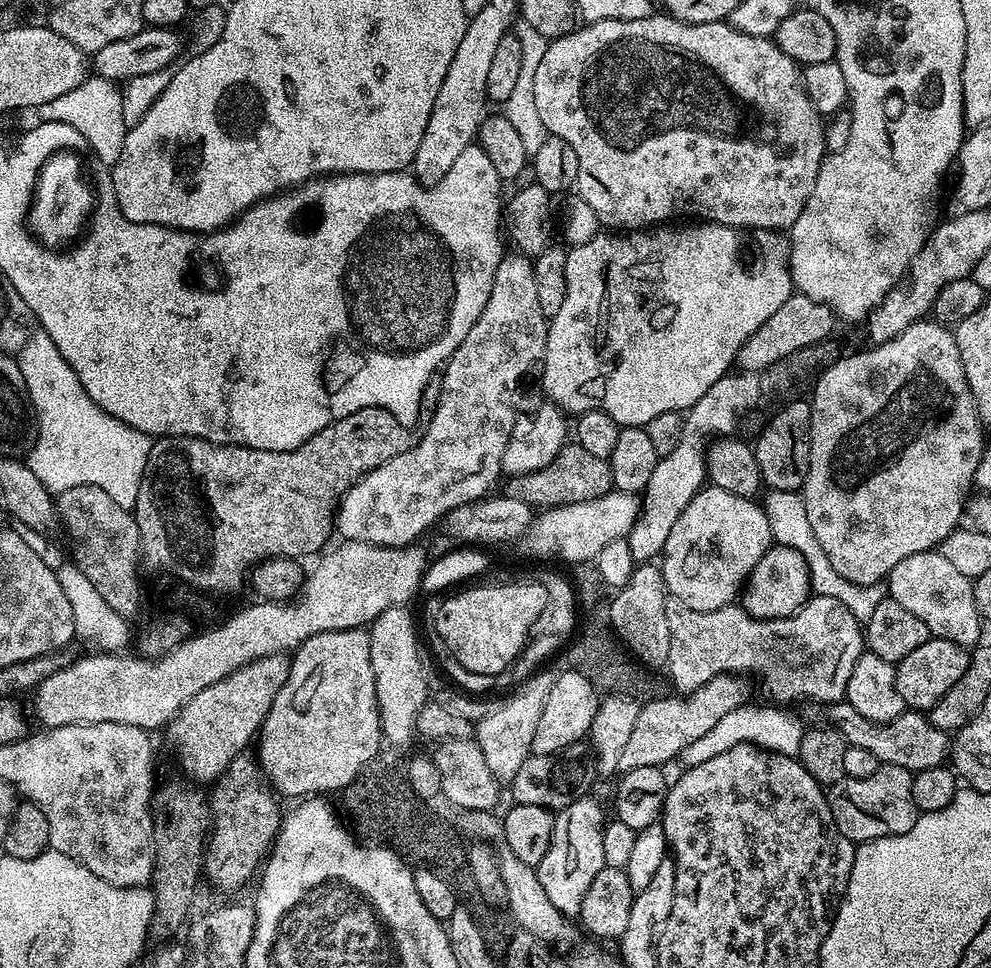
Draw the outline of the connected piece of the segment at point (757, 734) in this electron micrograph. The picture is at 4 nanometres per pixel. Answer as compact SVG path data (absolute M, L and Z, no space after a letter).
M741 706L735 708L730 714L726 714L726 718L722 718L722 722L718 722L718 726L714 726L706 734L702 734L702 738L698 738L698 742L690 742L690 746L686 746L680 752L678 760L684 768L693 768L702 762L706 762L706 758L714 758L716 752L725 752L739 744L755 744L769 752L783 752L786 756L795 757L800 750L800 739L804 737L805 729L800 728L800 724L788 712L779 712L779 707L770 706L772 708L748 708L749 706Z

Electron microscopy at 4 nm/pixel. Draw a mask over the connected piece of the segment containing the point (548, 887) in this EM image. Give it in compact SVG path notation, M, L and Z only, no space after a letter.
M585 798L576 800L569 808L563 809L562 816L564 820L557 819L552 826L552 837L550 838L550 846L546 850L546 858L542 858L542 862L535 868L538 874L538 882L542 882L542 890L546 890L546 898L550 898L550 902L554 902L554 906L565 917L572 918L580 911L580 903L586 894L586 890L590 890L590 884L594 882L594 878L598 874L598 870L605 868L603 860L603 834L606 825L606 817L600 809L600 804L593 798Z

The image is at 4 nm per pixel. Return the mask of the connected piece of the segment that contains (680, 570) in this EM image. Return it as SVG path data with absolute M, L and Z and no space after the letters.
M704 486L682 510L662 551L664 587L696 611L731 605L759 559L773 547L770 522L763 507L747 496Z

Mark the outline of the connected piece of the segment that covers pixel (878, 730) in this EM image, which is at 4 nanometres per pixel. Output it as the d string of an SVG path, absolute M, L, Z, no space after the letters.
M847 700L829 704L825 707L825 720L846 738L849 747L868 750L880 763L902 766L913 772L939 767L949 755L950 740L947 733L938 730L928 718L915 710L906 710L888 724L876 724L854 710Z

